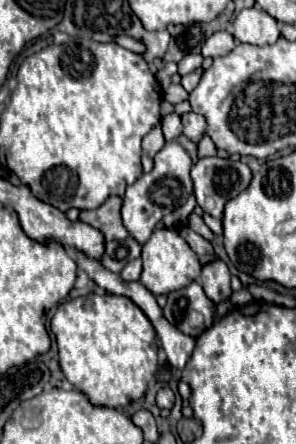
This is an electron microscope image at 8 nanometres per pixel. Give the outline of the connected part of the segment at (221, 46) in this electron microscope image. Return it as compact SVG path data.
M215 31L203 45L203 57L221 57L235 47L235 39L227 31Z

